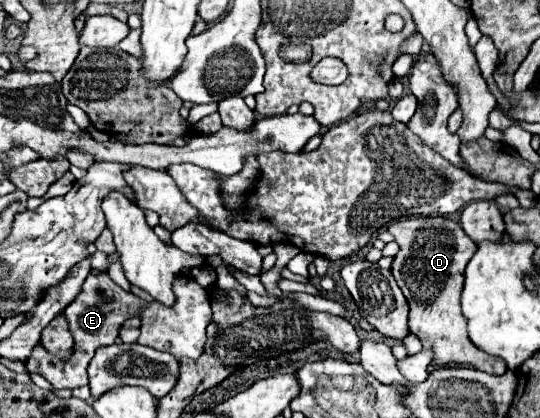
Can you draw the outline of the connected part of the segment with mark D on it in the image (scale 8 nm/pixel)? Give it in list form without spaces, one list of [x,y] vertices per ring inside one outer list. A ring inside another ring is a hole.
[[[450,216],[402,218],[388,224],[388,232],[394,236],[400,248],[394,256],[392,276],[396,278],[410,304],[410,332],[422,340],[424,348],[434,350],[432,364],[466,364],[488,374],[504,374],[506,362],[502,358],[490,356],[488,352],[482,352],[482,348],[470,340],[466,332],[466,318],[460,310],[464,268],[478,250],[476,242],[470,240],[462,226]]]

